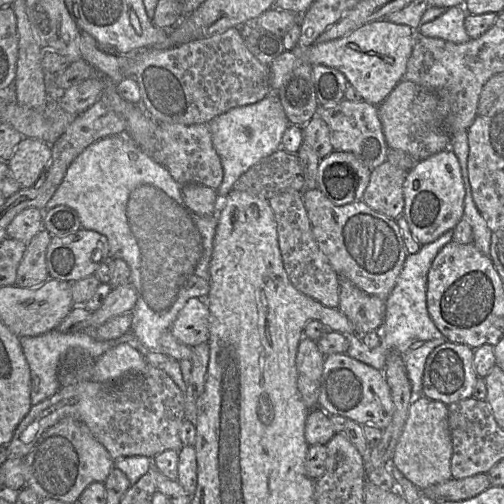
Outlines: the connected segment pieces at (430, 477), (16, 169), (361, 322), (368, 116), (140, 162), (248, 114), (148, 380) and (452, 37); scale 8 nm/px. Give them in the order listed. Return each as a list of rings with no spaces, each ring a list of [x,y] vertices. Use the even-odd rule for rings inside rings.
[[[424,395],[413,397],[404,429],[395,446],[391,464],[419,490],[452,478],[452,438],[449,429],[448,406]]]
[[[22,138],[7,161],[20,189],[31,188],[39,181],[51,156],[51,145],[37,139]]]
[[[340,279],[339,311],[350,321],[354,332],[362,336],[379,330],[386,315],[386,298],[371,296],[347,279]]]
[[[343,99],[334,107],[319,106],[316,115],[328,126],[334,151],[350,152],[371,171],[387,161],[388,146],[382,130],[378,107],[365,101],[352,102]]]
[[[126,132],[92,143],[72,161],[60,186],[41,209],[43,216],[59,205],[68,206],[77,212],[81,228],[106,237],[109,257],[122,259],[128,264],[129,284],[136,293],[130,331],[150,352],[162,353],[161,336],[169,331],[186,302],[191,298],[199,298],[207,304],[210,290],[209,264],[221,205],[208,217],[190,211],[182,199],[182,186],[166,168],[144,153]]]
[[[276,92],[254,104],[232,108],[208,123],[212,144],[222,168],[223,180],[216,193],[220,202],[233,190],[234,183],[253,165],[281,148],[282,136],[290,126]]]
[[[146,365],[141,372],[130,372],[115,381],[87,380],[60,387],[54,395],[32,406],[21,420],[7,445],[8,458],[24,458],[46,430],[67,417],[84,423],[93,437],[105,447],[113,460],[131,456],[145,456],[154,459],[166,450],[179,451],[183,446],[179,431],[185,420],[184,394],[163,370],[152,365]]]
[[[465,4],[451,7],[435,20],[421,24],[418,30],[429,38],[438,38],[456,44],[466,43],[470,40],[465,29],[466,16]]]

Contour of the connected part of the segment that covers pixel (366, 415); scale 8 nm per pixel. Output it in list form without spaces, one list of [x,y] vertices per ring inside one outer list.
[[[347,353],[325,356],[318,407],[328,415],[340,415],[360,425],[371,424],[381,430],[391,422],[394,412],[390,388],[384,372],[350,357]]]

